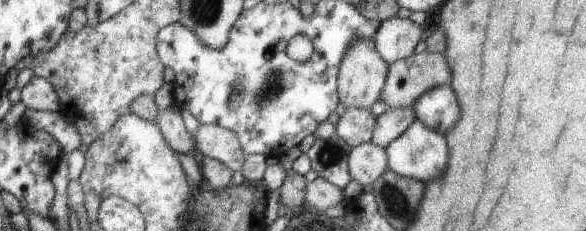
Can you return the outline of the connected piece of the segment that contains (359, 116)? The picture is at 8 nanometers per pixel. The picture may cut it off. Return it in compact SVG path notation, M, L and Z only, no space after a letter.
M347 108L334 125L334 132L354 147L370 140L375 120L369 109Z

